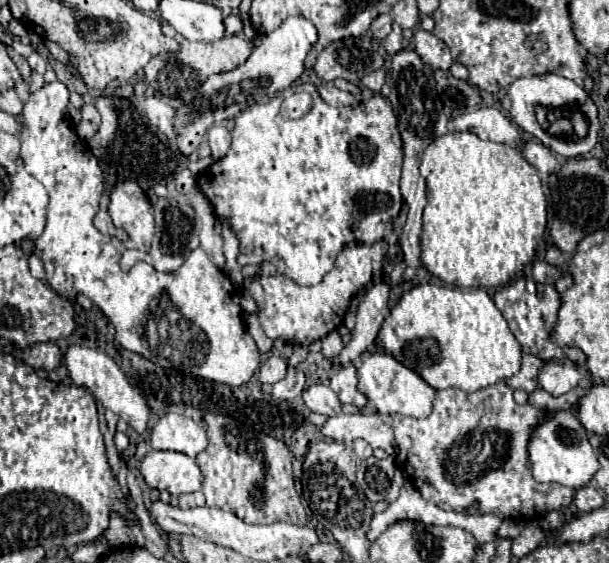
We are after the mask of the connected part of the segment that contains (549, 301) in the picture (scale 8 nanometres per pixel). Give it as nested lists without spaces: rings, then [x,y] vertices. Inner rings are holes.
[[[527,276],[519,278],[517,282],[513,284],[507,284],[503,286],[501,290],[495,292],[493,296],[497,308],[503,312],[507,324],[509,324],[509,330],[513,332],[513,336],[517,338],[517,342],[521,344],[521,350],[527,352],[527,354],[535,354],[543,360],[557,360],[557,358],[569,358],[577,364],[583,362],[583,354],[575,348],[557,348],[551,340],[549,340],[549,332],[551,328],[555,326],[557,322],[557,310],[561,306],[561,300],[559,300],[559,294],[553,286],[549,284],[535,284],[533,280],[529,280]]]

